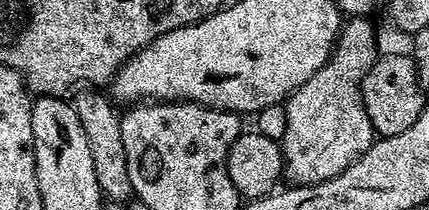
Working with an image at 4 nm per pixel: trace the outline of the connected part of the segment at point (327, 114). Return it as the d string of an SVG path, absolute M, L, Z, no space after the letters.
M369 17L346 18L323 69L307 77L307 81L292 91L283 104L287 129L279 142L285 155L284 178L289 179L292 186L306 187L343 173L343 169L367 153L375 141L375 132L361 96L363 77L367 77L379 54L373 21Z

